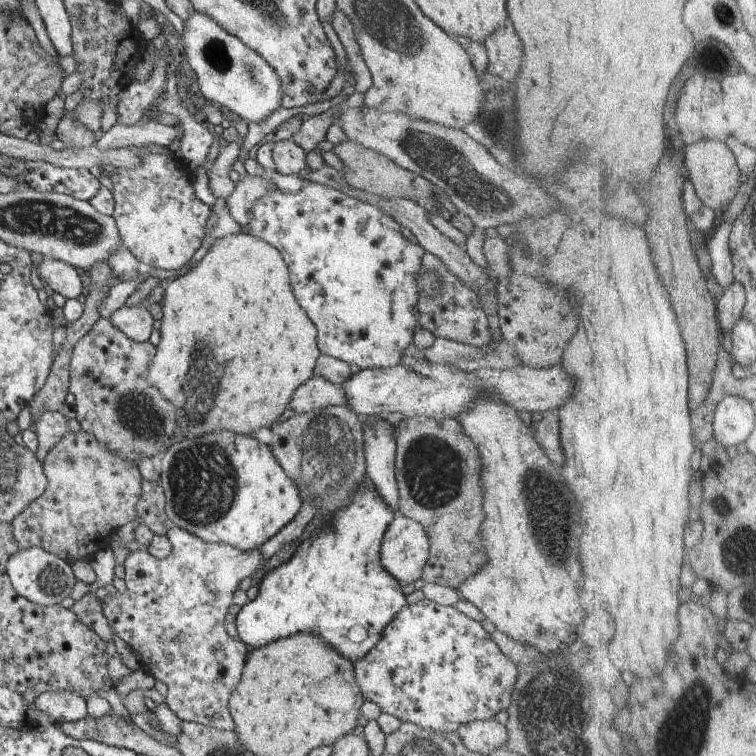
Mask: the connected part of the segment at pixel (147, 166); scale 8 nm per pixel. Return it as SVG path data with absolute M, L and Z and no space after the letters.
M144 153L140 158L142 166L136 169L106 170L113 184L112 192L115 198L115 207L111 217L115 220L116 235L120 236L123 245L139 262L166 270L181 269L202 244L211 207L194 195L191 172L178 158L152 153Z

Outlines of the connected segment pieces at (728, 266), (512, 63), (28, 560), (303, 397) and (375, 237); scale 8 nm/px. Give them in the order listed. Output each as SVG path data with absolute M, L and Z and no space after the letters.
M722 224L708 246L713 260L714 275L724 288L724 291L727 291L738 282L735 253L731 247L734 229L734 224Z
M506 24L504 28L498 28L494 34L490 34L486 38L487 55L489 61L487 64L487 71L490 74L496 74L498 76L498 58L502 60L504 64L504 78L508 80L514 80L516 76L516 70L520 68L520 62L522 62L522 42L520 38L516 36L516 30L512 28L512 24Z
M40 547L19 548L7 560L5 571L20 597L45 607L60 604L64 598L70 597L77 582L70 562Z
M314 375L294 391L289 408L294 410L296 415L301 415L327 406L346 404L346 395L340 385Z
M308 182L293 194L284 194L275 186L274 191L271 191L265 197L259 198L253 204L250 210L250 220L250 234L269 242L281 252L289 270L289 279L291 280L295 297L298 299L299 305L308 313L311 321L316 325L317 345L322 355L330 355L346 361L350 366L354 367L354 370L359 370L362 367L387 369L400 365L402 353L412 344L413 334L419 328L417 313L423 296L420 294L417 280L423 271L422 257L425 254L425 249L418 243L412 244L412 242L408 241L401 233L401 226L390 215L370 203L345 195L340 190L329 188L320 183Z

